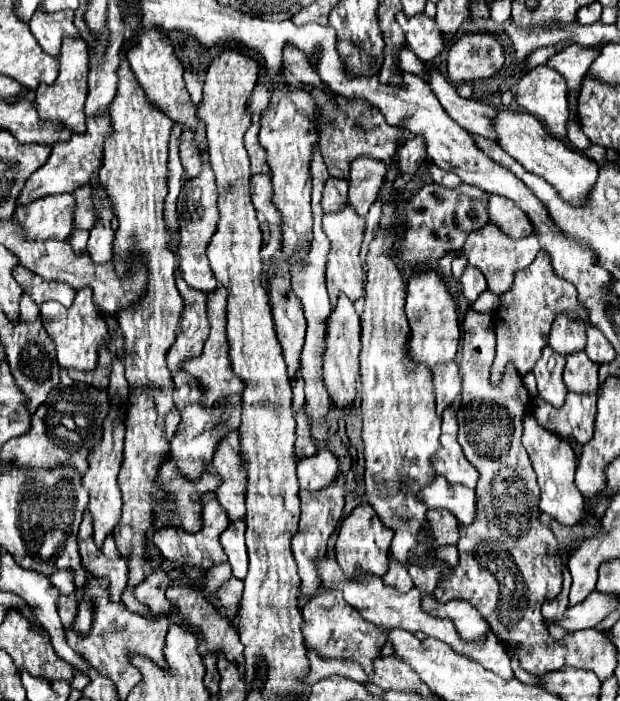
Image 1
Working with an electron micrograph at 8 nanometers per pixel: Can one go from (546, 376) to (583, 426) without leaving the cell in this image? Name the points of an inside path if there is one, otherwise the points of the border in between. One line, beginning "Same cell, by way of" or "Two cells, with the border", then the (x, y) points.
Two cells, with the border (539, 398), (559, 408), (563, 406), (570, 392)

